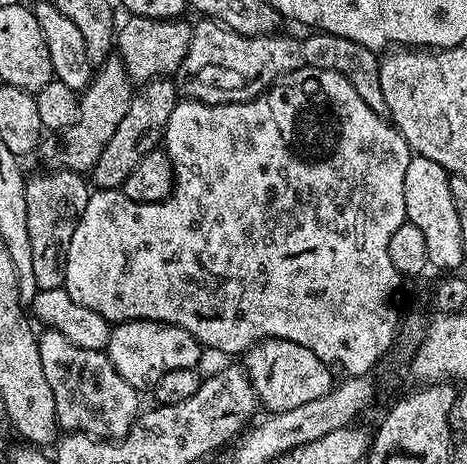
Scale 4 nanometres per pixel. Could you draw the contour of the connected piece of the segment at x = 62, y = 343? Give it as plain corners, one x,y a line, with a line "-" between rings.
44,330
38,336
38,354
42,354
42,370
54,394
56,420
65,433
85,432
88,436
118,440
131,430
142,411
141,393
114,370
107,351
74,346
70,338

